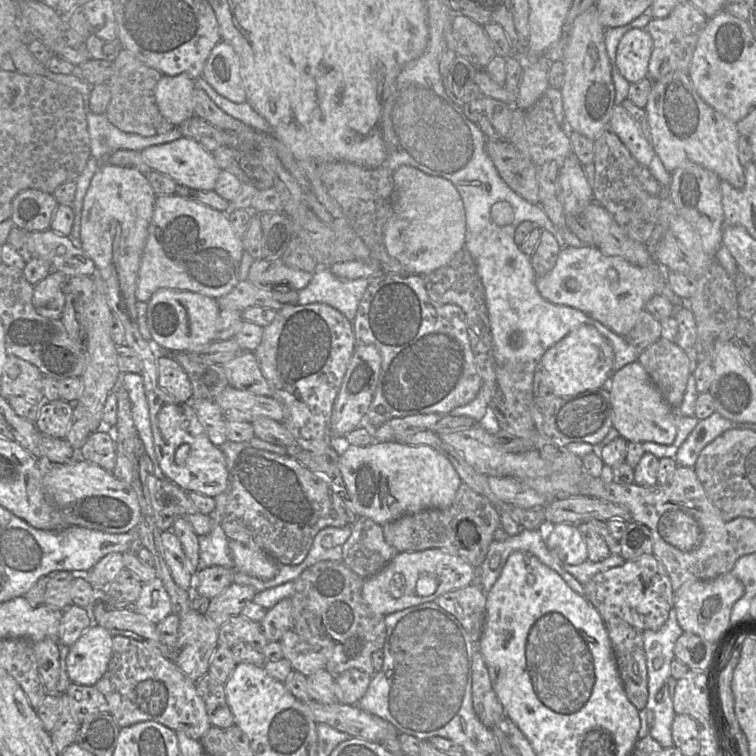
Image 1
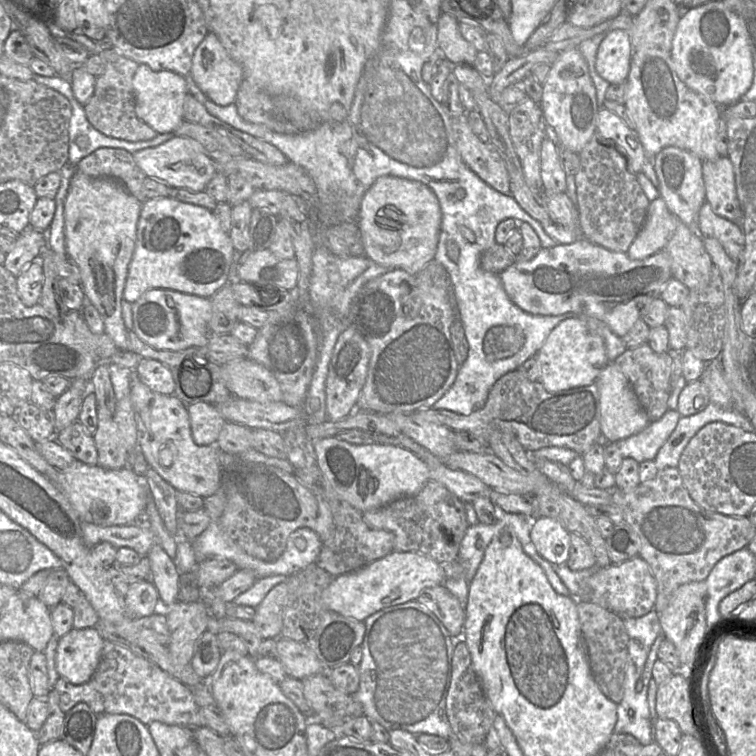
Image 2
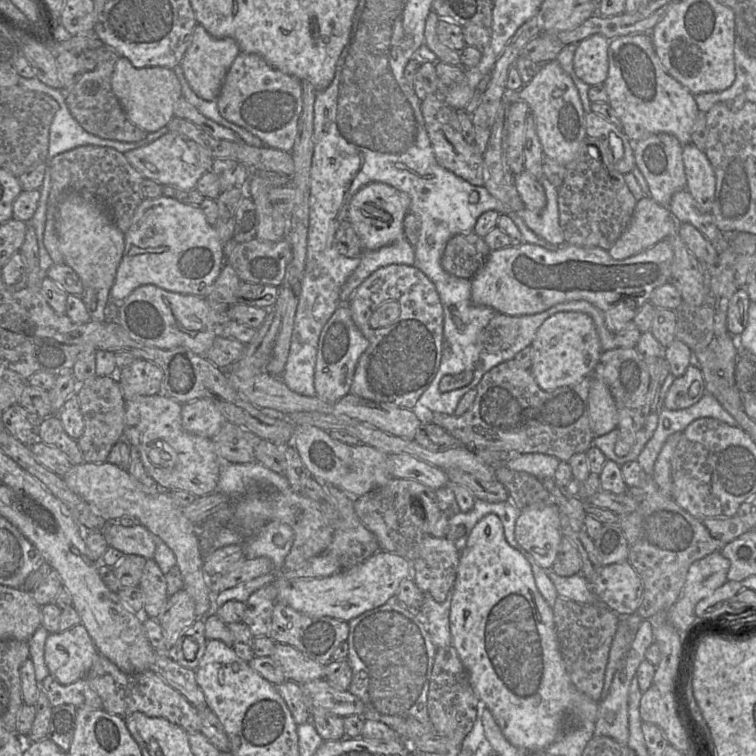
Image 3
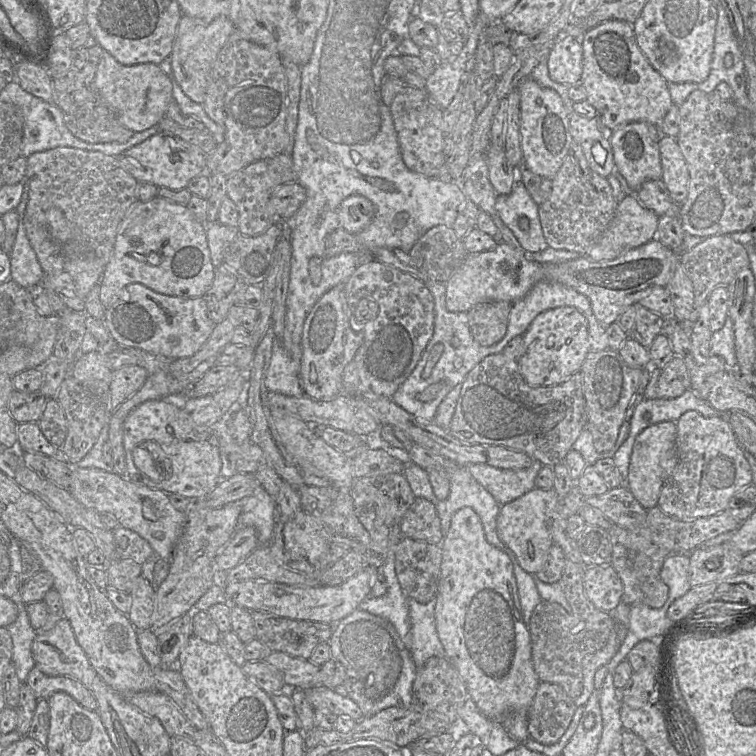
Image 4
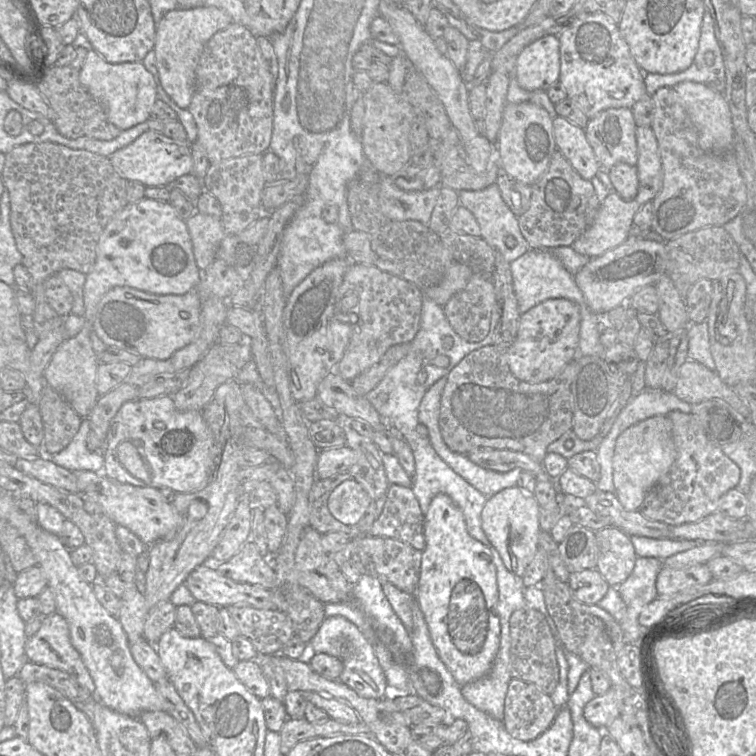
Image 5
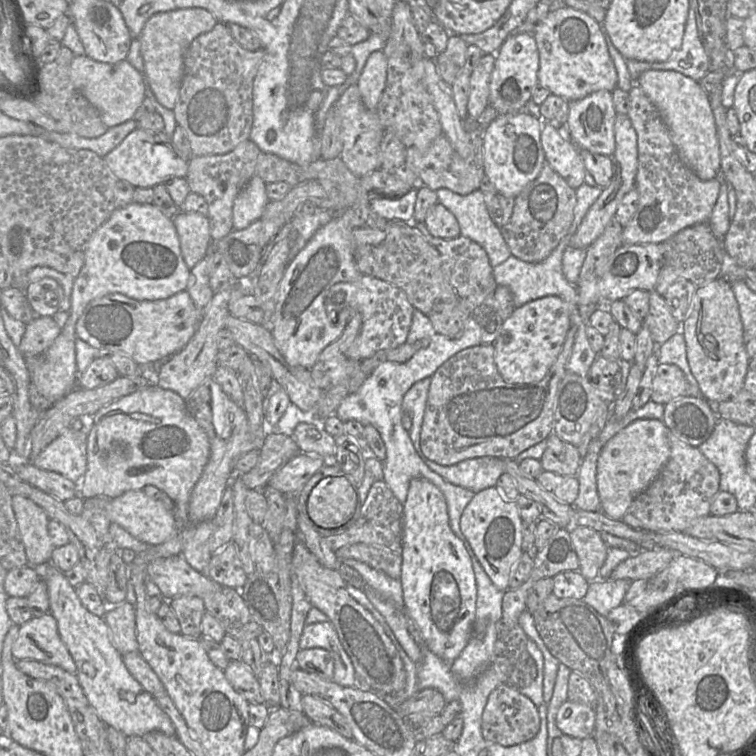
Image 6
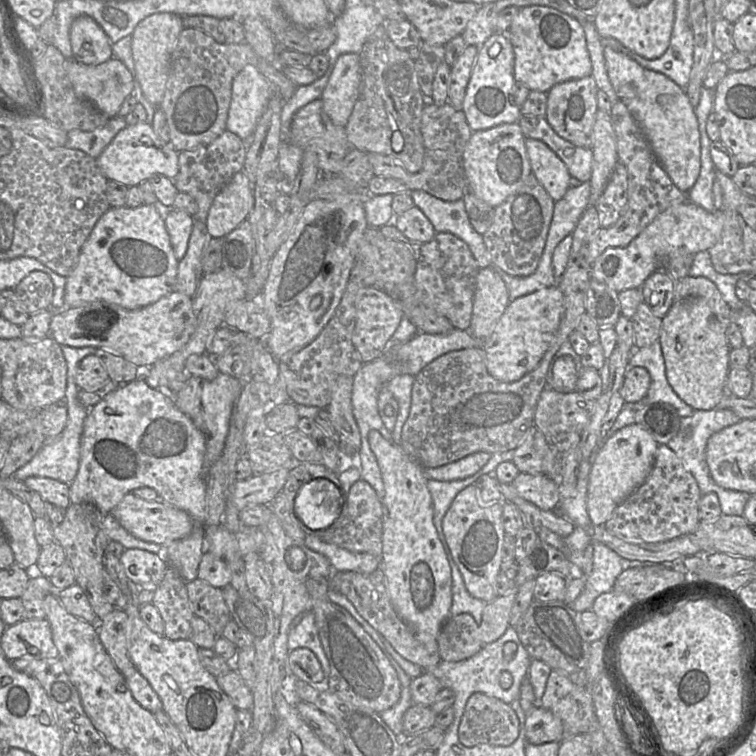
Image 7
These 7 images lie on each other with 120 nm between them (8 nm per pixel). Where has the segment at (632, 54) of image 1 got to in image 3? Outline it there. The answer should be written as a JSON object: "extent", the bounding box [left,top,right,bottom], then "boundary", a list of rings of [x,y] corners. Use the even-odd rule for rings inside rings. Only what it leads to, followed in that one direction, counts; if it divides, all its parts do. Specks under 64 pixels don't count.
{"extent":[573,36,612,85],"boundary":[[[592,36],[575,45],[573,74],[588,85],[603,84],[608,74],[608,47],[612,39]]]}

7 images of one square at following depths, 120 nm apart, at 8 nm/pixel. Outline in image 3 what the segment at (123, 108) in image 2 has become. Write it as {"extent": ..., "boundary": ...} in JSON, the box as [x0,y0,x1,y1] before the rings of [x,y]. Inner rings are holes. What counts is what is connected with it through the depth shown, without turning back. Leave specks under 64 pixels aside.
{"extent":[64,45,148,142],"boundary":[[[106,45],[97,48],[95,52],[95,69],[82,72],[76,83],[64,90],[65,103],[71,115],[85,131],[102,139],[122,142],[137,142],[144,139],[148,133],[128,119],[111,87],[111,77],[120,56]]]}

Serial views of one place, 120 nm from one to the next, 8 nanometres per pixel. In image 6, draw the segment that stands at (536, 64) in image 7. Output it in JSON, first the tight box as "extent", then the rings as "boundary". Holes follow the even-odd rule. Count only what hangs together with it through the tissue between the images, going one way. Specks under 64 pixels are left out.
{"extent":[531,7,617,101],"boundary":[[[568,7],[555,8],[536,23],[531,34],[539,53],[538,86],[547,89],[551,95],[577,101],[594,92],[605,90],[612,93],[617,88],[617,72],[608,51],[603,27],[587,13]]]}

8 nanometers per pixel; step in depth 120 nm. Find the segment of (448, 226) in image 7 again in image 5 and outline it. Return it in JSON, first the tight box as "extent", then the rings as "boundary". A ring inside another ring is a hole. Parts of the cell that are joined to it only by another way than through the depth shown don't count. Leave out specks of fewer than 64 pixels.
{"extent":[458,183,530,262],"boundary":[[[496,183],[480,191],[458,191],[459,204],[468,209],[476,218],[484,239],[495,252],[502,254],[507,262],[512,262],[530,250],[529,245],[521,234],[516,216],[501,196]]]}

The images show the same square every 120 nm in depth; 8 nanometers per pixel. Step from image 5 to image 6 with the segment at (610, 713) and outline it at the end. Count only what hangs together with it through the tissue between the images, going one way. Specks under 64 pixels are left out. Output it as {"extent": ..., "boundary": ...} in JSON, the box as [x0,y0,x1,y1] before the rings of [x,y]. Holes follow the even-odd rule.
{"extent":[555,701,594,740],"boundary":[[[566,701],[557,710],[555,724],[562,733],[571,737],[581,740],[593,737],[594,708],[586,704]]]}

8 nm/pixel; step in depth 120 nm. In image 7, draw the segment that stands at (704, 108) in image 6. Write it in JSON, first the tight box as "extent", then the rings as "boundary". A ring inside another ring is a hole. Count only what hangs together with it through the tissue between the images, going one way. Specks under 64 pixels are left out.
{"extent":[603,46,701,192],"boundary":[[[605,46],[603,54],[617,99],[629,110],[675,186],[687,192],[697,181],[701,170],[701,135],[695,107],[686,89],[666,75],[648,70],[610,47]]]}

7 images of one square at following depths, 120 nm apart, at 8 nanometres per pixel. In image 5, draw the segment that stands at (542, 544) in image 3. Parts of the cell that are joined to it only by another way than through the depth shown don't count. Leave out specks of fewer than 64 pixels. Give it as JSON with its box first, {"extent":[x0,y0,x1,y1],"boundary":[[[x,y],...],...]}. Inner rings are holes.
{"extent":[481,486,539,577],"boundary":[[[515,486],[487,497],[481,513],[481,526],[505,568],[516,576],[522,577],[539,548],[539,506],[533,493]]]}

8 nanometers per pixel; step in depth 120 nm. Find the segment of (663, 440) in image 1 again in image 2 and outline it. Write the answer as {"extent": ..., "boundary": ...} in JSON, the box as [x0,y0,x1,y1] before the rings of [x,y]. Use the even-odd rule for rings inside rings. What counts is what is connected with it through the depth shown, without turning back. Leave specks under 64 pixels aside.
{"extent":[596,363,651,442],"boundary":[[[608,363],[596,381],[600,395],[601,434],[607,437],[608,440],[611,442],[623,440],[642,431],[651,423],[627,377],[618,366]]]}

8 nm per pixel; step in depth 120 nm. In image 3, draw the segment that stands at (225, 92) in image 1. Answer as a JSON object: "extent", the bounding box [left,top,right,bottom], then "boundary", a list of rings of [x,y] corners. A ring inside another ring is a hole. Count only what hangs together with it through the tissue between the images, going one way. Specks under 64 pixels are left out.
{"extent":[179,24,240,101],"boundary":[[[197,24],[179,66],[189,86],[198,97],[206,101],[216,101],[225,76],[240,51],[234,39],[214,38],[202,25]]]}

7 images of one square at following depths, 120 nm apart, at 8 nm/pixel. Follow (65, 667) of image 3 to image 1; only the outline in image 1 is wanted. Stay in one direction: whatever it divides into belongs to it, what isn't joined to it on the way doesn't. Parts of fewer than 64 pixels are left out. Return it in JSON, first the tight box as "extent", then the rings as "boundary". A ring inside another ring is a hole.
{"extent":[66,624,112,686],"boundary":[[[93,624],[69,647],[66,670],[72,683],[95,686],[112,656],[112,634]]]}

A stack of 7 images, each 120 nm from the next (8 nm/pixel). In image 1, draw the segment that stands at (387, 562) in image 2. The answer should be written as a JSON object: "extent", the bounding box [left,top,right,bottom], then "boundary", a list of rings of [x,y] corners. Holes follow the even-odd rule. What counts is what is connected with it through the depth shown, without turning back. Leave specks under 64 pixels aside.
{"extent":[362,549,477,616],"boundary":[[[440,549],[397,552],[377,574],[365,578],[362,597],[377,615],[385,616],[426,602],[449,591],[477,583],[477,568],[461,556]]]}

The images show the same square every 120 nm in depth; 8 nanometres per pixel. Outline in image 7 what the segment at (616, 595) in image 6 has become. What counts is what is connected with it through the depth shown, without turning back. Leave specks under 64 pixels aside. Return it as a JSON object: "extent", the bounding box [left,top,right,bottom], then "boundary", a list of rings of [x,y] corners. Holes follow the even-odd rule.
{"extent":[569,540,629,612],"boundary":[[[593,540],[593,561],[582,593],[569,606],[578,612],[591,610],[595,599],[613,589],[617,577],[629,565],[617,553],[598,540]]]}

